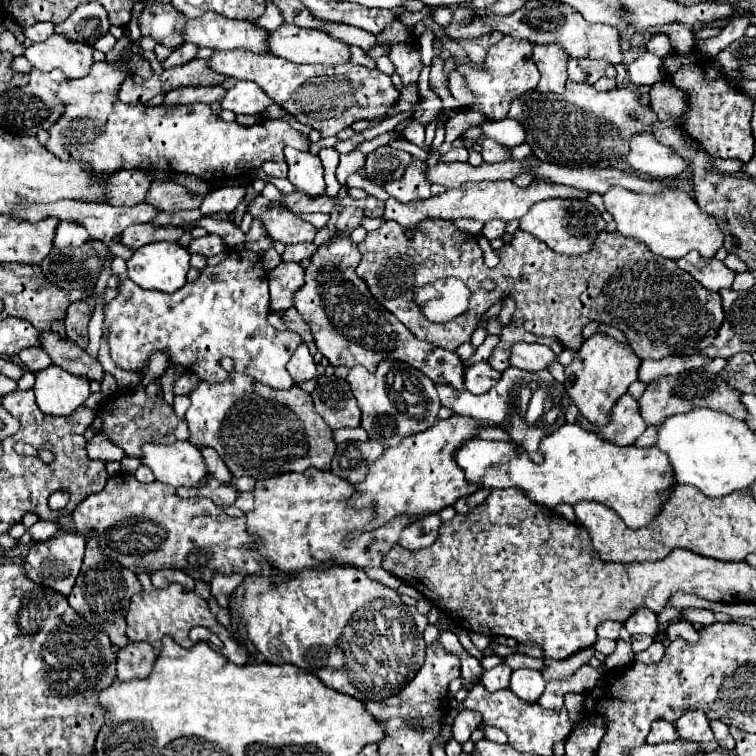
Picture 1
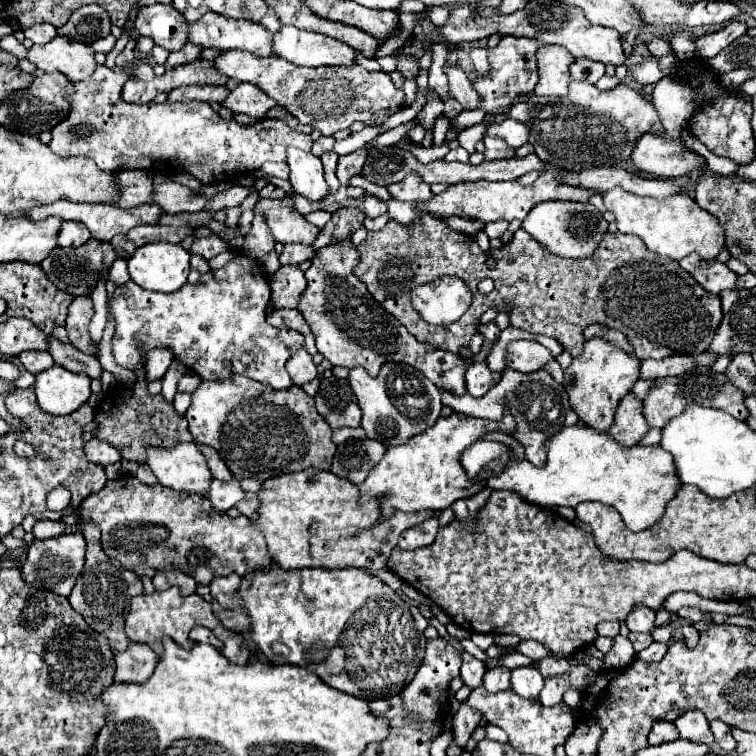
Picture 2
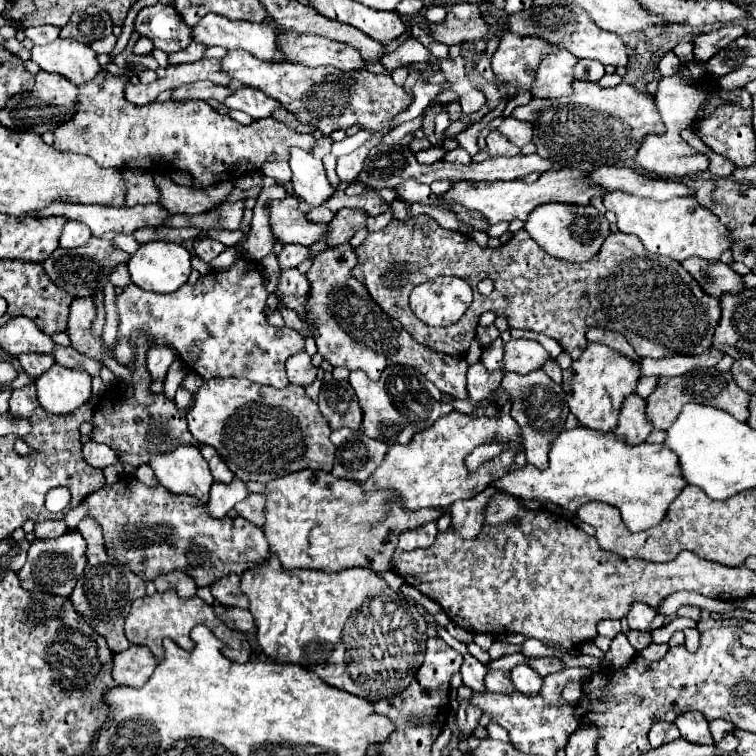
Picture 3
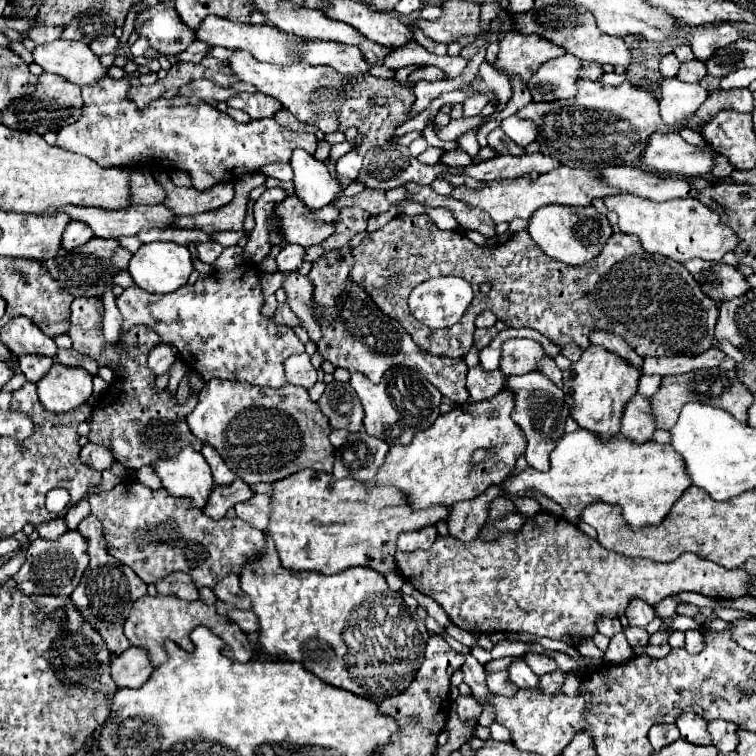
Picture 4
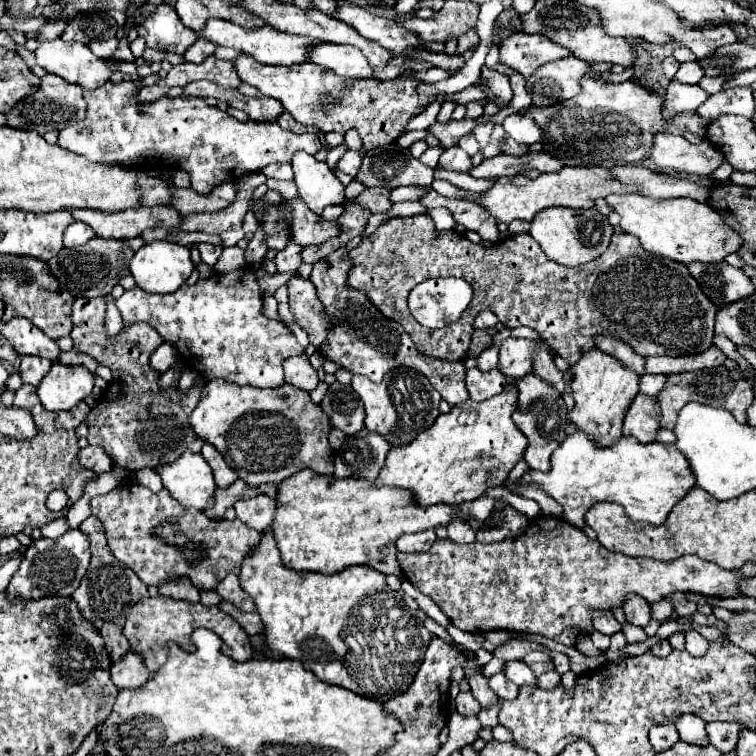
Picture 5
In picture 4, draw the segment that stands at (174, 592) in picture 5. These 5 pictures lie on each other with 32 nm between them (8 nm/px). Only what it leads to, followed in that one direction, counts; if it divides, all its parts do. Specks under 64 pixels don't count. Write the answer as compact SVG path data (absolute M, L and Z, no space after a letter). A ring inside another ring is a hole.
M176 572L176 576L168 576L168 580L160 580L156 584L158 594L172 594L182 600L198 600L198 588L192 584L190 576L184 576L182 572Z

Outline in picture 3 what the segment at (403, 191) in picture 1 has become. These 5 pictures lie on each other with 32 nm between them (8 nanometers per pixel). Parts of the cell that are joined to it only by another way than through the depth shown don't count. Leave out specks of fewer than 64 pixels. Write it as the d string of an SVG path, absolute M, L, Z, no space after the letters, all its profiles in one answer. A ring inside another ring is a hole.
M406 180L396 188L400 192L400 200L404 202L420 202L420 204L438 204L438 196L426 184L416 184L416 180Z

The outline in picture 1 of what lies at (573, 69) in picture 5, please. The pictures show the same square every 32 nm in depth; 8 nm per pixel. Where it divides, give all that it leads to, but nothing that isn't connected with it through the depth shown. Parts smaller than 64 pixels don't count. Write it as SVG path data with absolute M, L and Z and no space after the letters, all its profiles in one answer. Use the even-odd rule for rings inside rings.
M544 44L544 46L534 46L534 62L540 70L540 82L536 86L536 92L540 94L562 94L568 72L566 72L566 62L570 56L560 48L558 44Z

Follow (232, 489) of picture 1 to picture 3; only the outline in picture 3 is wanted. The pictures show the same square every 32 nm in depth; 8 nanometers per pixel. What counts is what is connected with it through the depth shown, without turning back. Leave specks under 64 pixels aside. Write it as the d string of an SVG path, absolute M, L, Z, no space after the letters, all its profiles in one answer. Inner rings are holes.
M234 478L230 484L214 482L210 490L210 506L214 508L214 518L224 518L230 508L234 508L236 502L250 496L246 484L238 478Z

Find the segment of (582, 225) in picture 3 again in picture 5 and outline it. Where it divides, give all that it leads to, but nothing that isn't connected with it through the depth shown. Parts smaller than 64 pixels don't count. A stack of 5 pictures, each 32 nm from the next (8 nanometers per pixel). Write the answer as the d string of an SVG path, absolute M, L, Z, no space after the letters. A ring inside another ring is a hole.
M550 208L540 212L540 216L536 216L536 220L532 220L532 228L530 228L530 236L542 246L544 254L568 268L576 268L582 266L586 262L596 260L598 256L602 256L602 252L608 248L610 238L614 236L614 228L612 224L608 224L608 218L602 216L596 208L584 210L584 212L572 212L568 208Z

